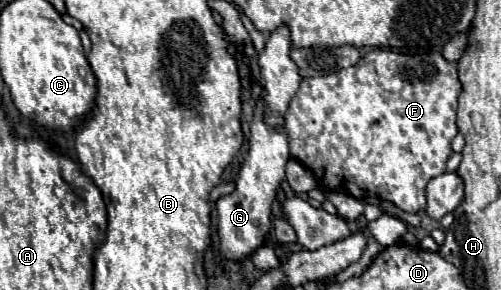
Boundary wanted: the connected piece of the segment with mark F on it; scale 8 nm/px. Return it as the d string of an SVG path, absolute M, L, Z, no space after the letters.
M375 49L371 53L367 53L365 57L361 57L359 65L341 69L337 73L331 75L323 75L323 77L313 77L313 79L301 79L299 91L295 93L295 97L289 103L287 109L287 119L285 119L285 131L289 137L289 147L291 147L291 157L301 161L317 179L317 183L327 191L341 191L353 197L377 197L377 199L385 199L395 203L399 209L407 211L407 213L419 213L425 209L425 185L429 183L429 179L441 175L445 171L445 163L447 159L453 155L451 149L451 139L457 135L457 97L461 91L461 83L457 79L457 63L449 63L443 59L443 55L439 51L429 51L423 53L423 57L419 55L417 63L413 61L411 67L403 67L401 61L413 61L407 55L395 53L395 51L387 51L387 49Z

